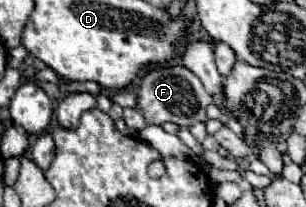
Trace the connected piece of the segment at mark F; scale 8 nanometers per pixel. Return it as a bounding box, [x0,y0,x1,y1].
[138,66,212,126]

